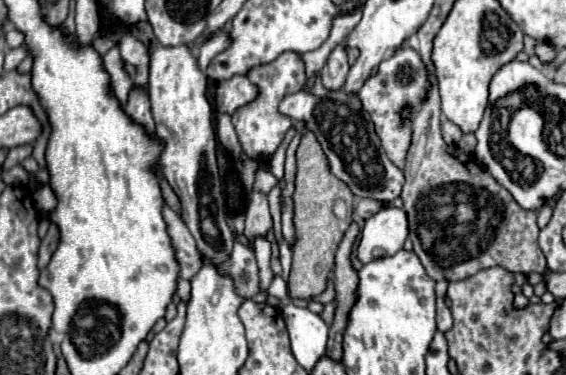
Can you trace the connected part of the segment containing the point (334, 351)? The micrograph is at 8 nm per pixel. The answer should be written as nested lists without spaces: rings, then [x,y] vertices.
[[[352,223],[350,229],[346,231],[338,251],[336,251],[336,265],[334,265],[334,289],[336,289],[336,313],[334,313],[334,321],[330,325],[330,335],[328,335],[328,347],[326,347],[326,355],[330,355],[330,359],[340,359],[342,357],[342,333],[346,329],[348,323],[348,313],[354,305],[354,293],[358,287],[358,273],[352,269],[350,263],[350,249],[352,243],[358,235],[358,225]]]

